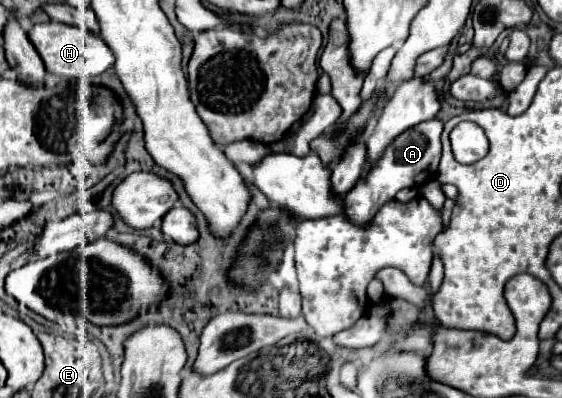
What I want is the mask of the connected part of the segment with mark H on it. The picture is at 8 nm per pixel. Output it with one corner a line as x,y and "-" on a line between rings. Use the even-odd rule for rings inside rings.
48,22
48,24
32,24
28,28
28,38
38,50
44,66
48,72
66,76
70,80
82,78
82,76
98,76
104,70
112,68
114,64
114,54
106,46
106,42
98,34
88,34
84,30
78,30
76,26
66,26
60,22

